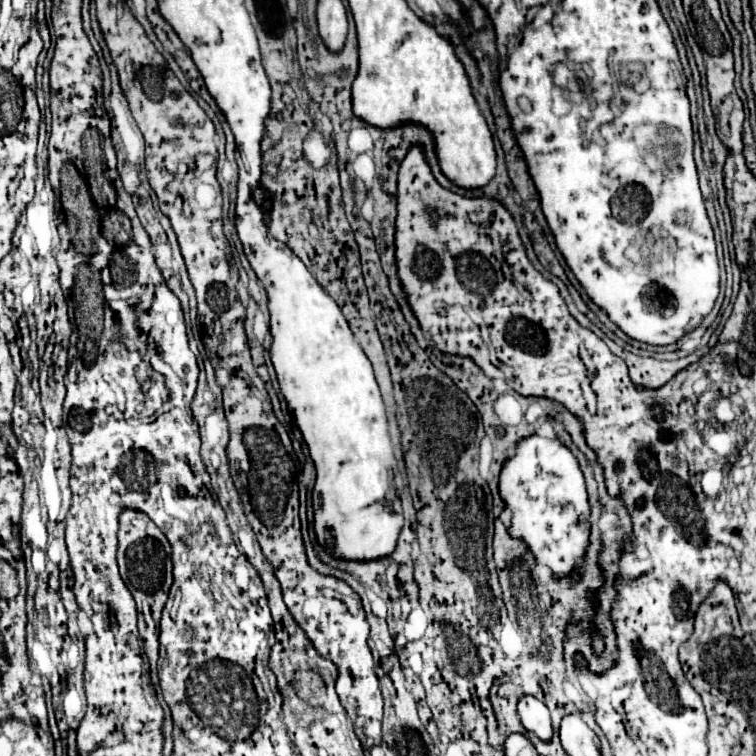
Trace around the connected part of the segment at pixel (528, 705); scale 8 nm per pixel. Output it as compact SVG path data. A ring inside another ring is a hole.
M523 697L519 701L519 717L523 727L537 735L543 743L549 743L553 737L553 727L551 727L551 717L549 717L549 709L545 707L545 703L541 703L535 697Z

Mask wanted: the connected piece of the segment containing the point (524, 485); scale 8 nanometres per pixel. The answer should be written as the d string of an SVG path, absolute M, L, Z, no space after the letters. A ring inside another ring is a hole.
M529 435L521 439L515 447L515 455L505 459L499 475L499 495L505 503L505 509L511 509L513 519L509 525L509 535L523 541L537 565L547 565L553 577L577 577L577 565L583 559L589 547L589 501L585 489L585 477L579 469L577 457L565 447L559 437L547 439L541 435Z

